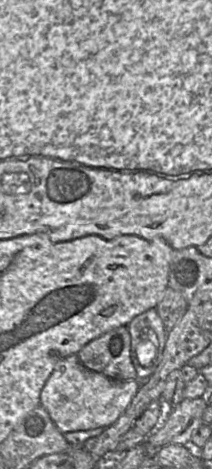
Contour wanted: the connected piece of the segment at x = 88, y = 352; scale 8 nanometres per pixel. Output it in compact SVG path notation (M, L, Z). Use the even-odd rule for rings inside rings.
M120 326L87 343L77 356L89 370L101 373L114 380L137 379L131 359L131 336L127 326Z

